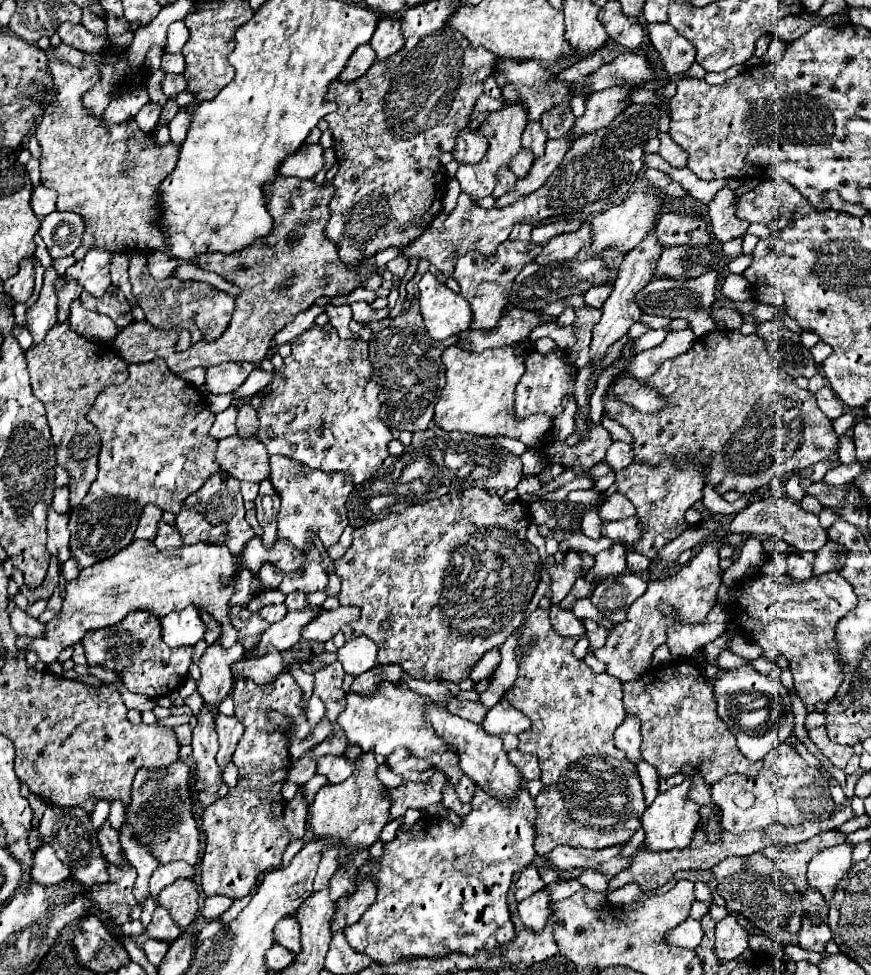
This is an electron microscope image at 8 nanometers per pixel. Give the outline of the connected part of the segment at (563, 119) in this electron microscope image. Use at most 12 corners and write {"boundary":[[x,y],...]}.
{"boundary":[[570,107],[542,115],[548,139],[566,135],[576,119]]}

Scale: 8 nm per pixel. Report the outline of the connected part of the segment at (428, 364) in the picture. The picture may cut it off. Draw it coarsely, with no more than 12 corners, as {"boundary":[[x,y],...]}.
{"boundary":[[422,261],[412,305],[378,321],[368,341],[380,417],[410,433],[430,427],[444,387],[440,355],[418,317]]}

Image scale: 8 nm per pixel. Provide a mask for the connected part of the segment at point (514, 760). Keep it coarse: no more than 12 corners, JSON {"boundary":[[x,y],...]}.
{"boundary":[[510,751],[508,759],[524,779],[538,779],[536,755]]}

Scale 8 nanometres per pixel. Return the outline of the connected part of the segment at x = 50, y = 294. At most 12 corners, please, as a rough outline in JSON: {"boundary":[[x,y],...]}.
{"boundary":[[50,265],[38,301],[26,313],[34,343],[56,323],[58,273]]}

